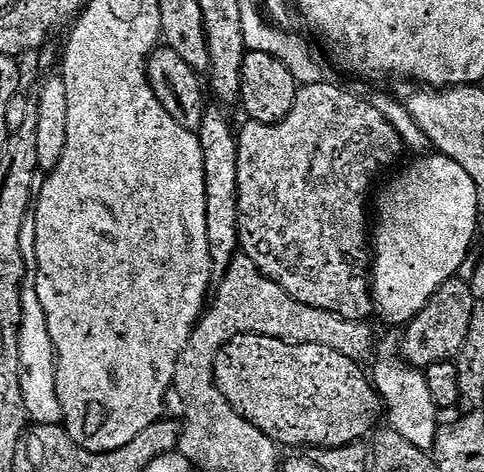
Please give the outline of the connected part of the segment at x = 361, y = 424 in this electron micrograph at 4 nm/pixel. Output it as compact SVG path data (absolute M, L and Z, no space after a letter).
M241 334L219 351L215 359L215 385L225 394L234 412L241 414L245 422L261 430L276 445L288 444L295 448L291 450L349 446L370 437L376 427L374 424L381 420L379 393L375 391L372 377L363 373L363 367L360 361L345 358L345 354L329 350L329 346L292 344L290 340L261 334Z

